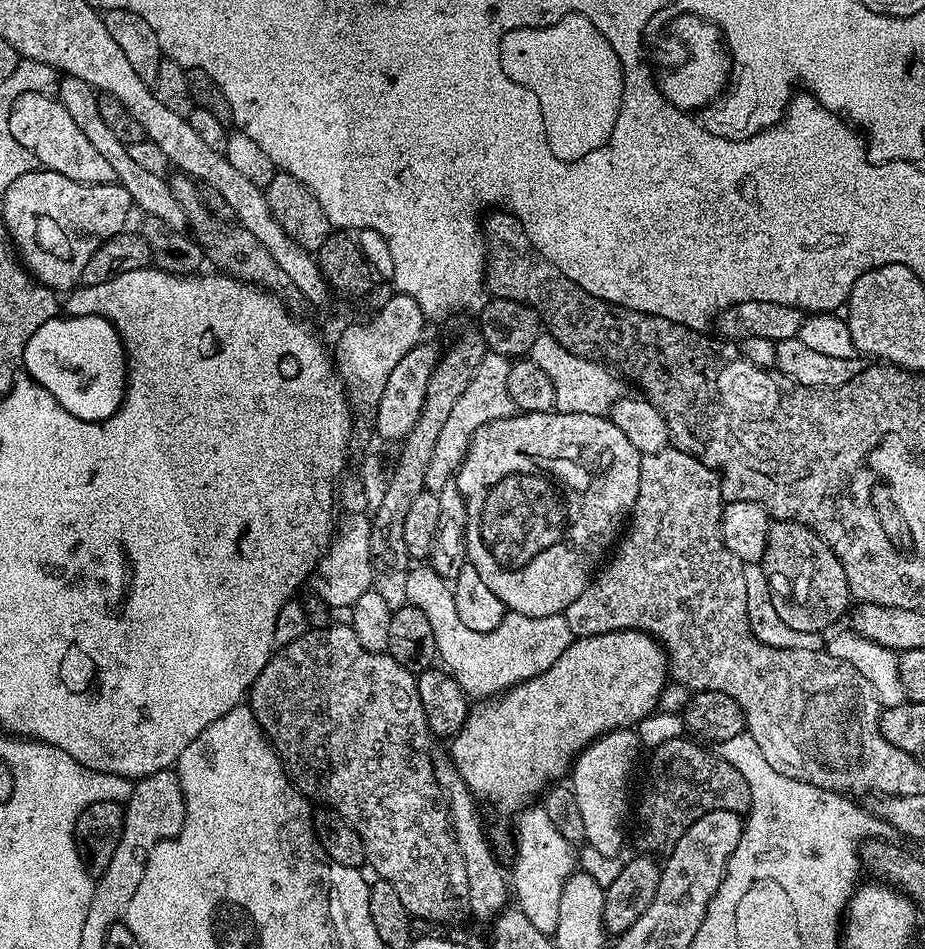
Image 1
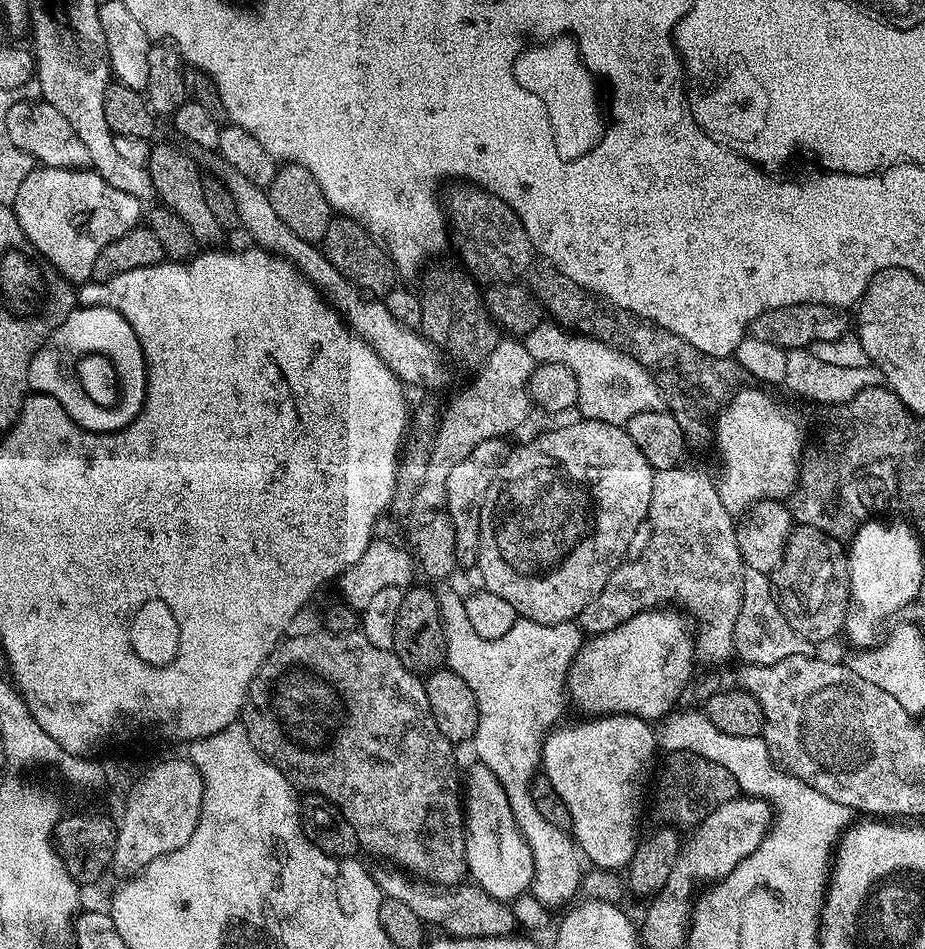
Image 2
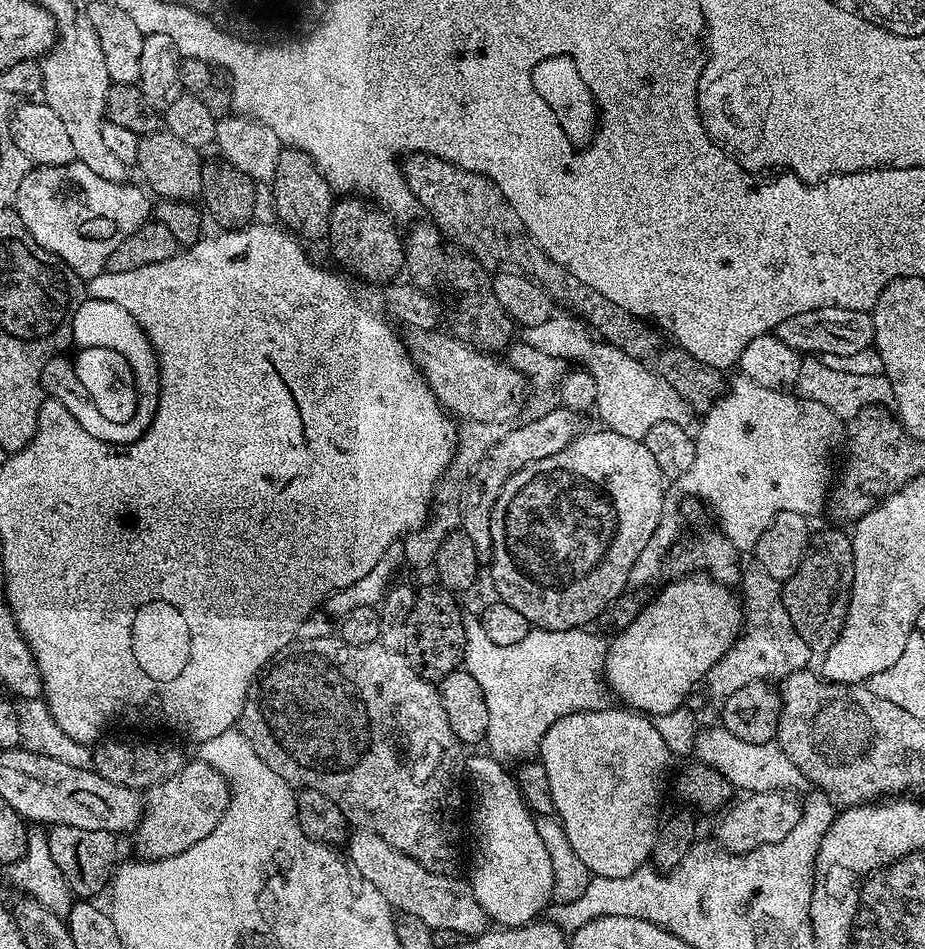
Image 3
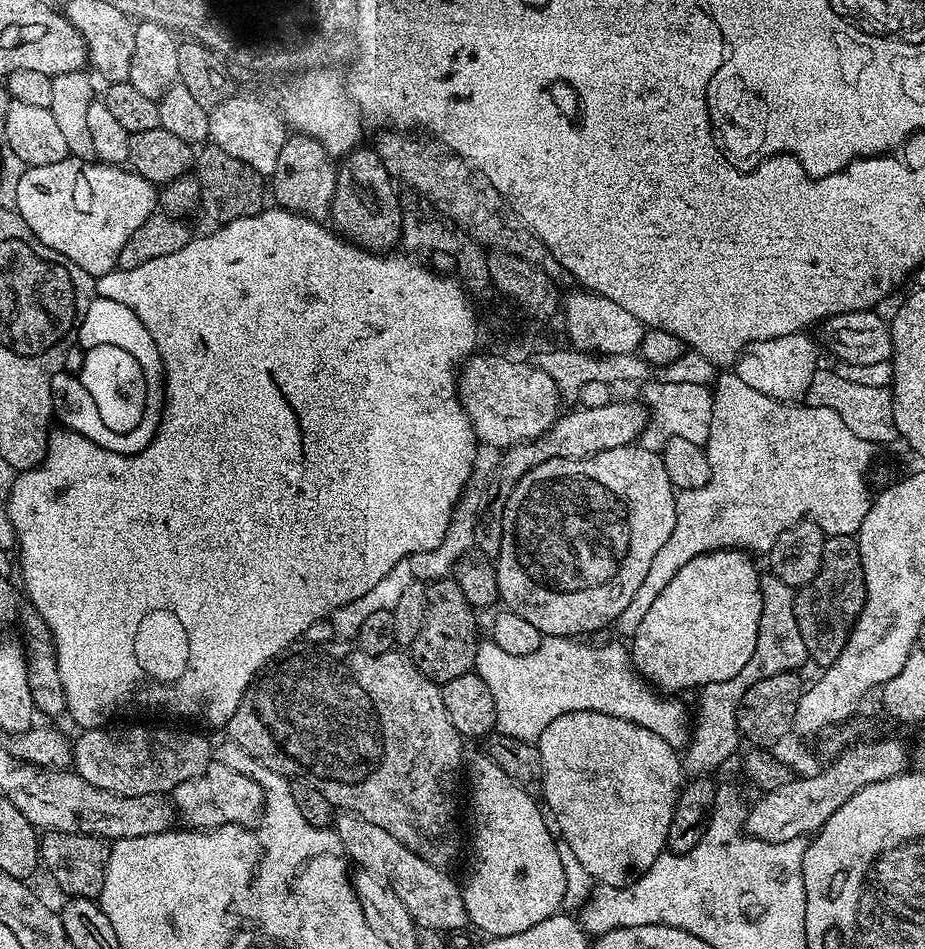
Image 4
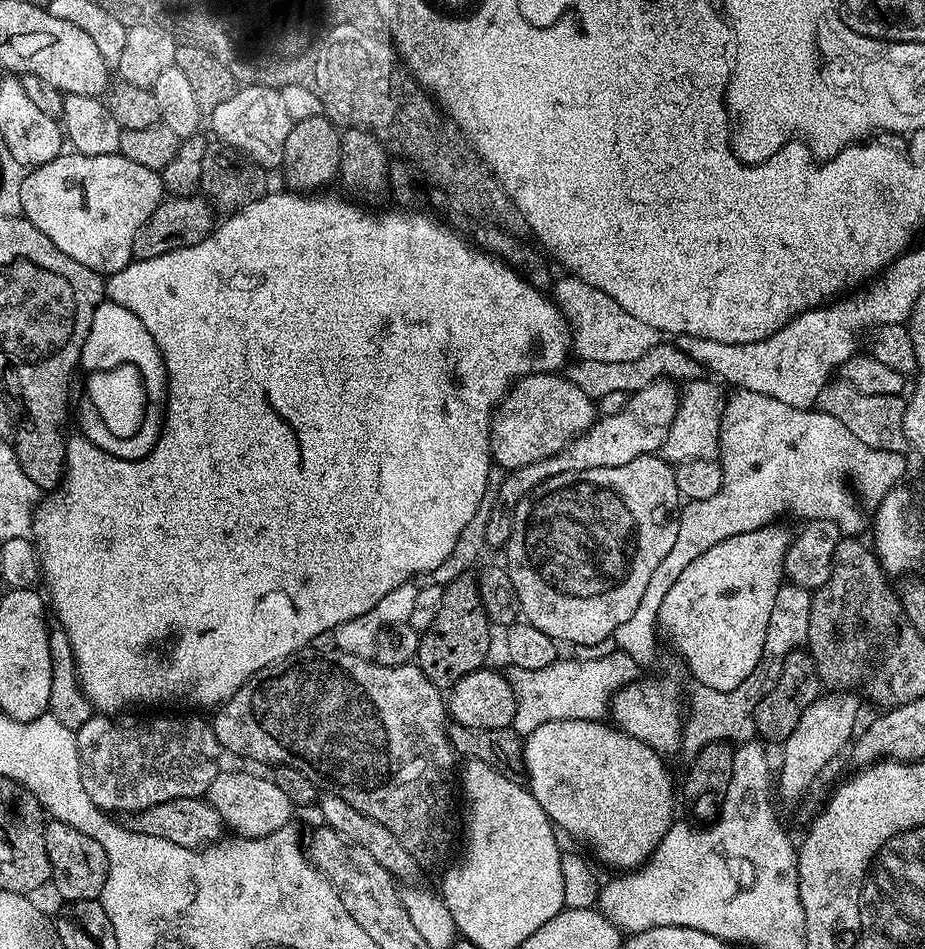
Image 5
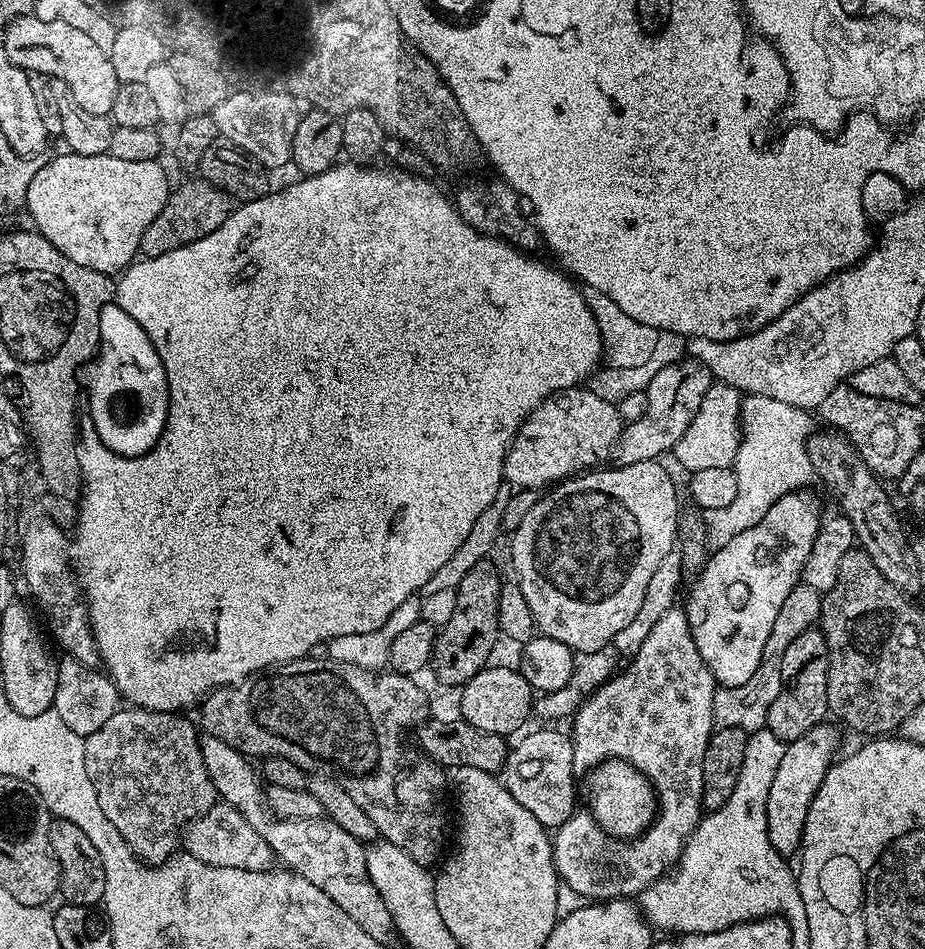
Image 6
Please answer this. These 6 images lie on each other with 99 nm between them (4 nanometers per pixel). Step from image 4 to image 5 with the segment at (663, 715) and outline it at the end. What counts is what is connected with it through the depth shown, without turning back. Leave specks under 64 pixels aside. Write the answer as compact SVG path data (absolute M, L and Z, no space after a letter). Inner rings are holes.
M609 651L607 656L593 655L592 660L563 660L557 658L544 669L522 669L509 667L506 675L516 696L516 713L512 728L526 738L538 726L555 720L599 720L605 719L614 697L621 688L628 687L641 675L642 668L626 653Z

